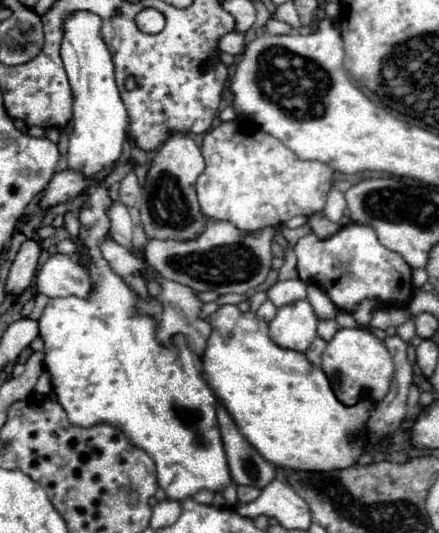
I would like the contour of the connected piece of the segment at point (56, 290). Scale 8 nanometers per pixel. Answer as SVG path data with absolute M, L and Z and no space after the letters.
M52 254L40 268L36 276L36 290L48 298L60 296L80 296L86 298L90 292L88 272L72 256Z

